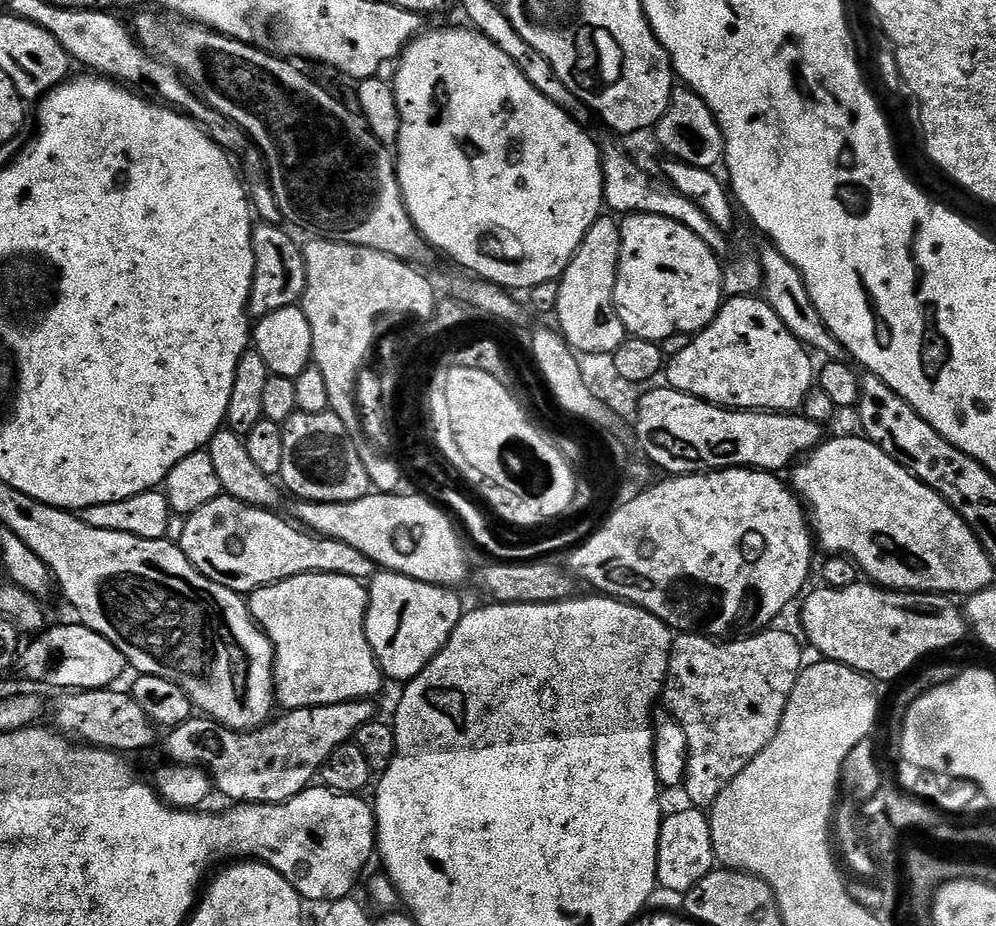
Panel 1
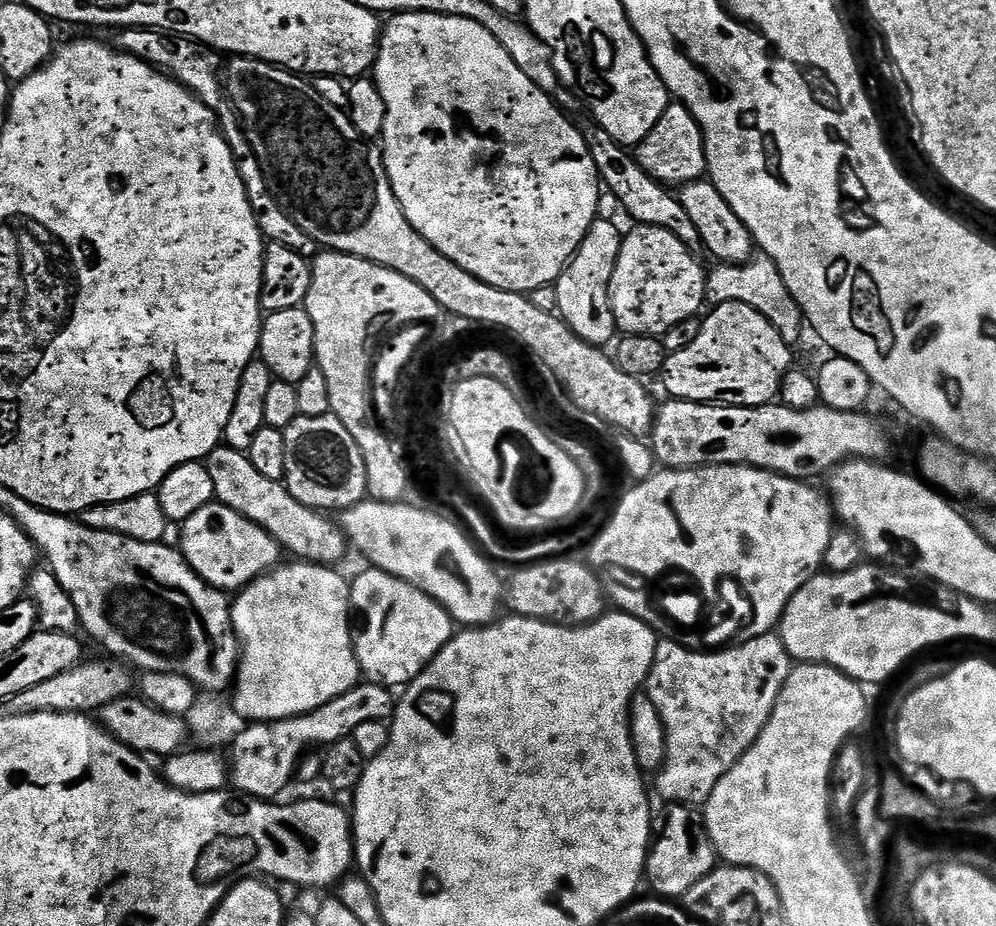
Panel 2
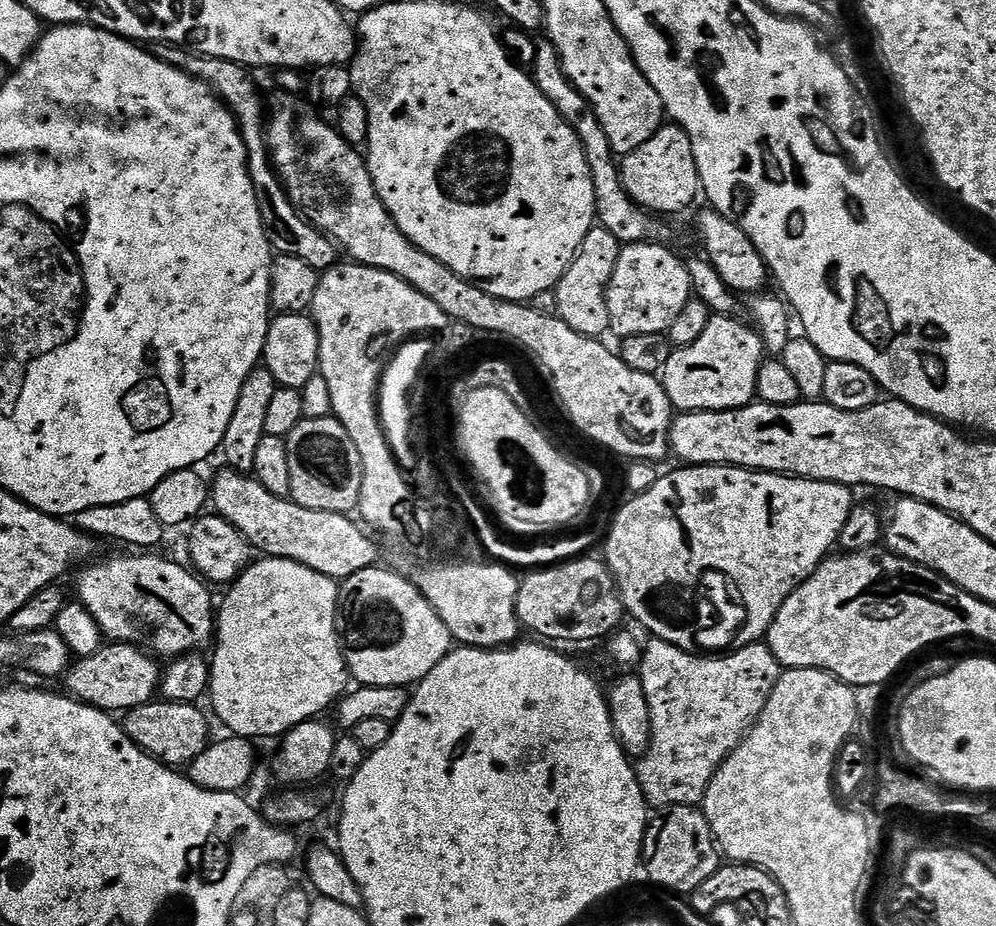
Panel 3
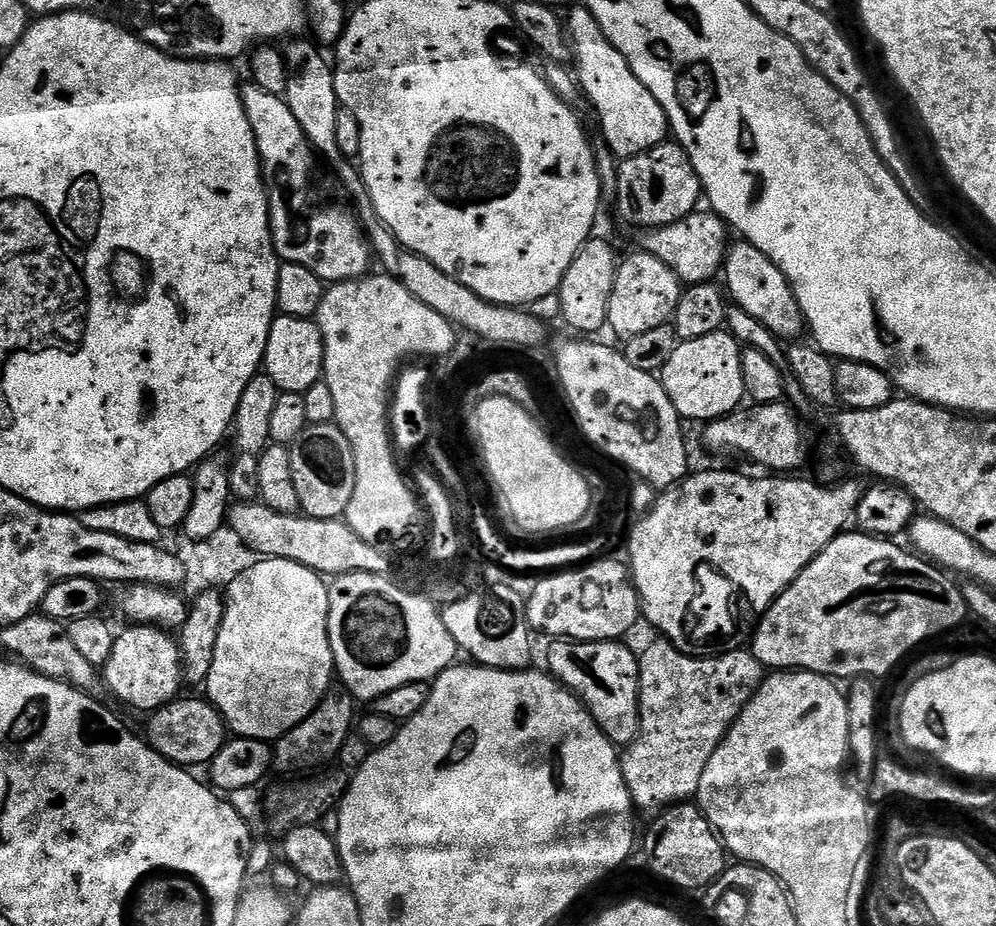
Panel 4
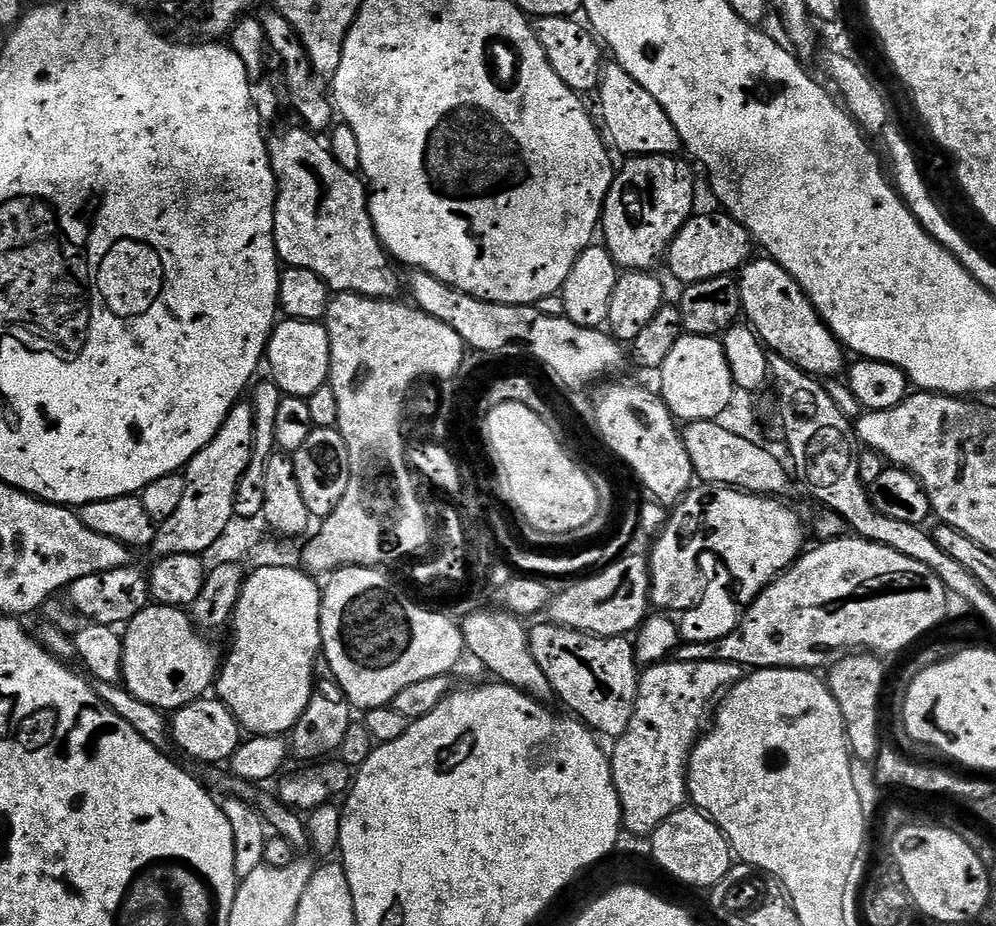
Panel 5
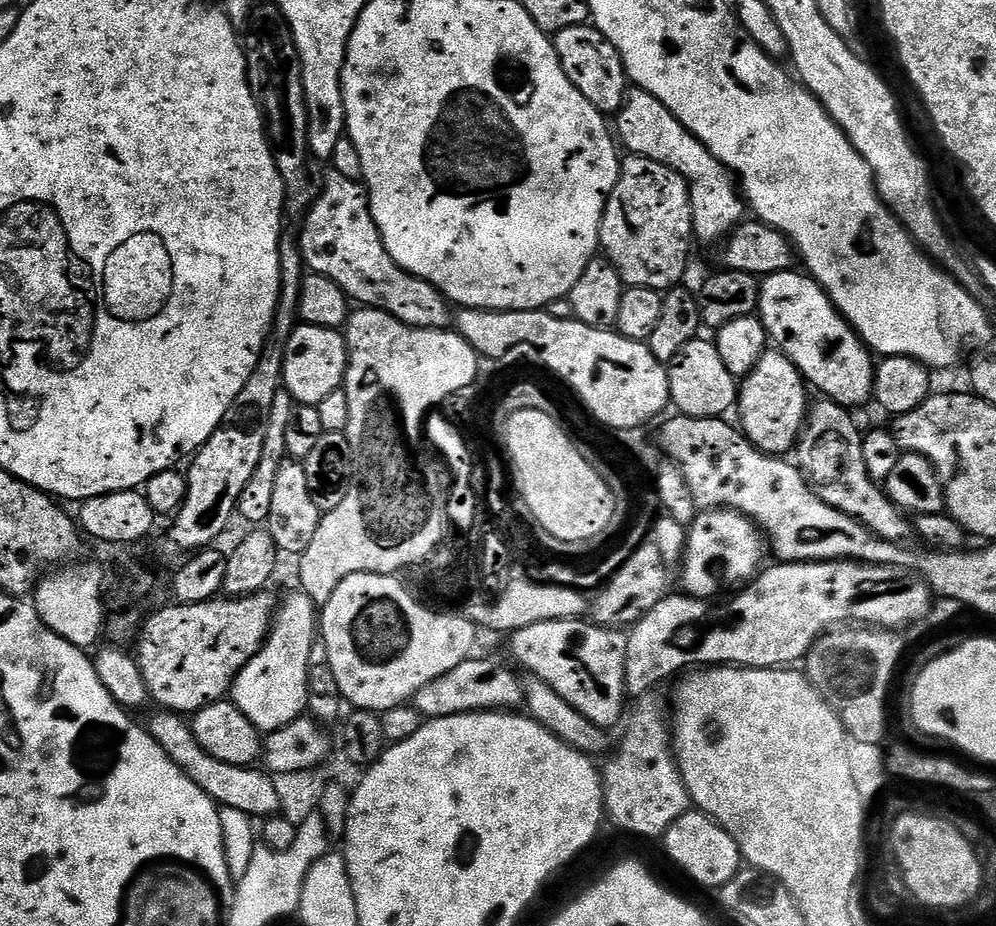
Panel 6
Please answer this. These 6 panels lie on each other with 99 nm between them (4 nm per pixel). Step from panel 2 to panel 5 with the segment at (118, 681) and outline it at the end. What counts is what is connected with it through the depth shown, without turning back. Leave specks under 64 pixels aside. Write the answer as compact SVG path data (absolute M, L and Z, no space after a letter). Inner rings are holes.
M149 603L123 629L123 687L134 698L171 714L190 702L201 699L213 687L222 667L222 652L212 648L207 635L192 622L183 608Z

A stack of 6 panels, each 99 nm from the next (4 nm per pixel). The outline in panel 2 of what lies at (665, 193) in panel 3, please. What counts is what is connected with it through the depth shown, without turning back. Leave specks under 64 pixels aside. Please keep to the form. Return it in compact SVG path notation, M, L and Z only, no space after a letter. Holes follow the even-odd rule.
M679 102L669 103L662 118L658 118L654 130L646 134L644 143L635 149L634 155L642 170L665 186L683 186L695 180L703 180L708 170L702 130L694 114L690 114L688 107Z

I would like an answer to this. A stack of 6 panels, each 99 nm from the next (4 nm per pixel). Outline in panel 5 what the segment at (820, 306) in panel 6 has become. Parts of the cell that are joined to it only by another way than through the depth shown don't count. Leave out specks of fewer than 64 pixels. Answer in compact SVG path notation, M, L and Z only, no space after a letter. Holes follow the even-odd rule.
M753 258L740 269L738 281L741 292L741 304L743 306L743 315L747 323L756 329L756 335L764 341L764 347L782 354L794 366L798 366L803 372L809 372L811 376L825 378L824 376L836 376L845 371L844 356L845 349L842 347L835 334L828 328L827 324L820 319L816 313L816 307L808 301L808 295L800 288L800 283L794 279L781 264L776 263L771 258Z

